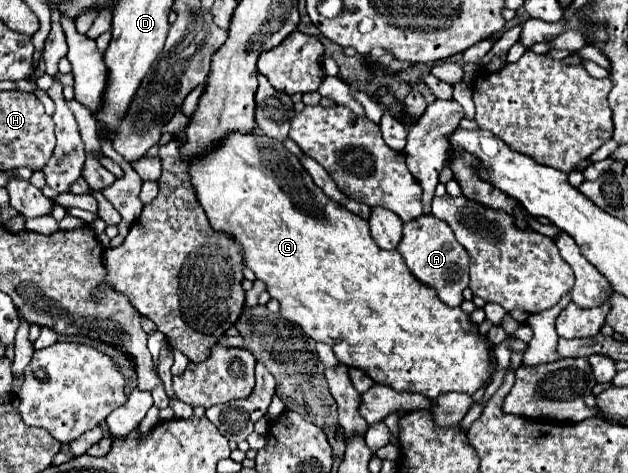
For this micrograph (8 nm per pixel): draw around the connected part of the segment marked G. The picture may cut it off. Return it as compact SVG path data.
M263 134L231 136L231 140L227 140L227 144L223 144L223 148L219 148L219 152L215 152L215 156L207 156L207 160L199 160L199 164L195 164L195 168L191 168L191 180L195 180L195 190L199 192L199 202L201 202L203 210L209 218L209 224L215 230L225 230L225 232L231 232L235 236L235 240L241 244L241 252L245 256L245 266L249 266L255 272L255 276L267 284L267 292L271 294L271 298L279 300L283 318L299 324L303 328L303 332L307 332L315 342L329 344L341 364L367 372L373 382L387 384L395 390L421 392L421 394L431 396L431 398L437 398L437 396L447 394L447 392L463 392L463 394L471 396L481 386L487 386L491 382L495 366L491 364L489 340L485 340L485 336L481 336L479 330L473 328L469 314L463 312L461 308L451 308L451 306L443 304L439 300L435 288L425 286L407 270L407 266L405 266L405 262L397 250L391 250L391 252L381 250L369 234L369 222L355 216L353 212L349 212L343 204L327 198L323 194L323 190L317 188L313 184L313 180L307 176L307 172L303 170L303 166L297 160L297 156L287 152L283 148L283 144L271 140L269 136L263 136Z

